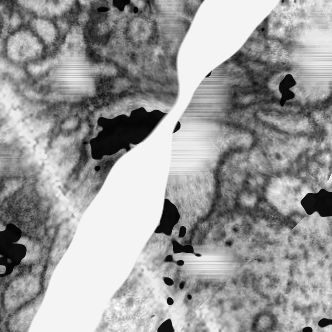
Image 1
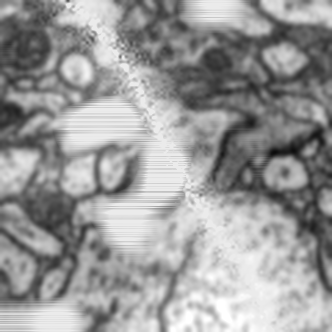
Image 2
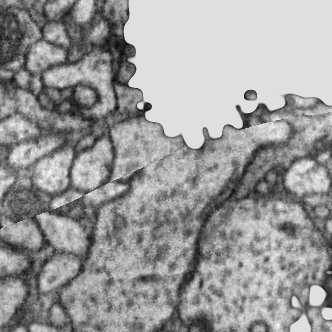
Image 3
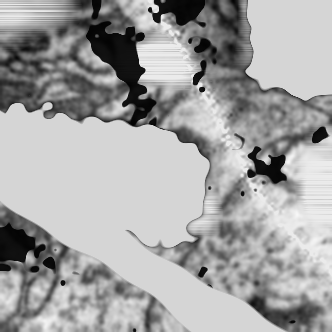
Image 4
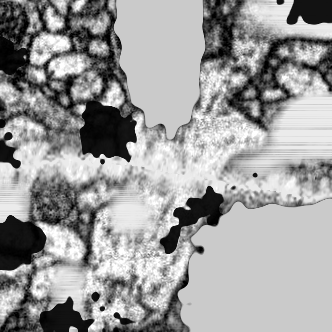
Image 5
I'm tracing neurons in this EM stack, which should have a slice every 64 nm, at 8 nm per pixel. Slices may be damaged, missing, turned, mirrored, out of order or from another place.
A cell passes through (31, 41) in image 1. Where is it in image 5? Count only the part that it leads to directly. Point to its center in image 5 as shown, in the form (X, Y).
(47, 46)

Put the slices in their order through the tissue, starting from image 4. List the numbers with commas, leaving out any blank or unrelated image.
4, 2, 1, 3, 5

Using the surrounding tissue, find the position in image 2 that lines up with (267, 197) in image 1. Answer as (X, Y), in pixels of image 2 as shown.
(261, 175)

